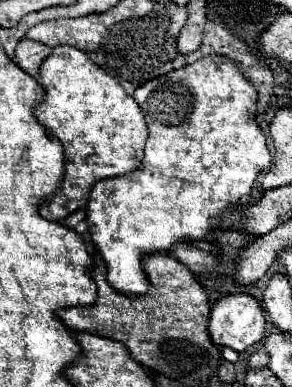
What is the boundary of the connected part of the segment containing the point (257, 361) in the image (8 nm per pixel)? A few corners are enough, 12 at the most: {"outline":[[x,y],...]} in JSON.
{"outline":[[263,347],[249,355],[249,367],[261,369],[269,363]]}

